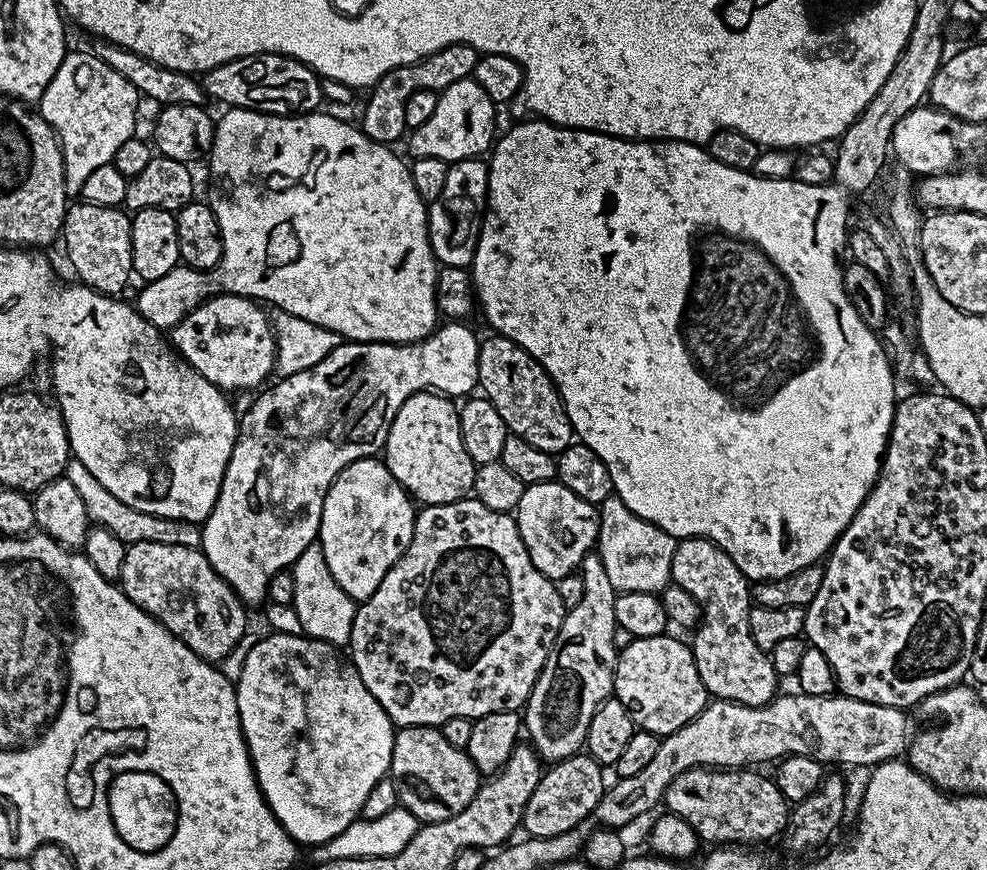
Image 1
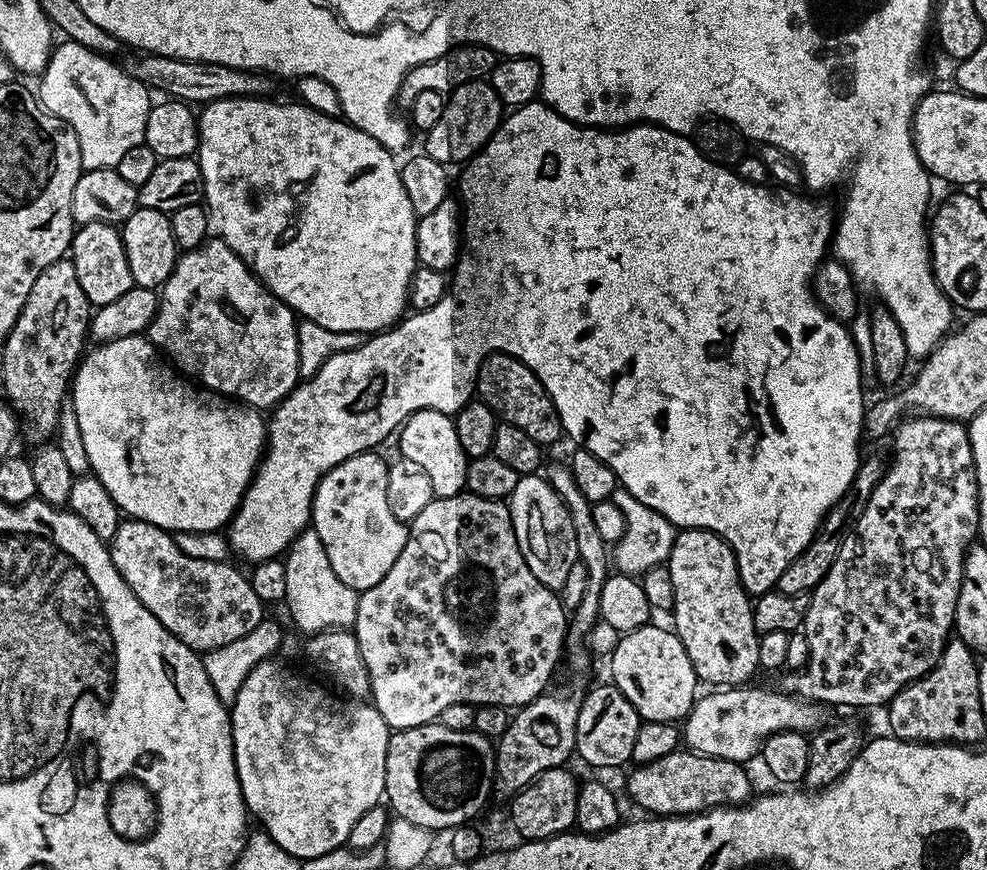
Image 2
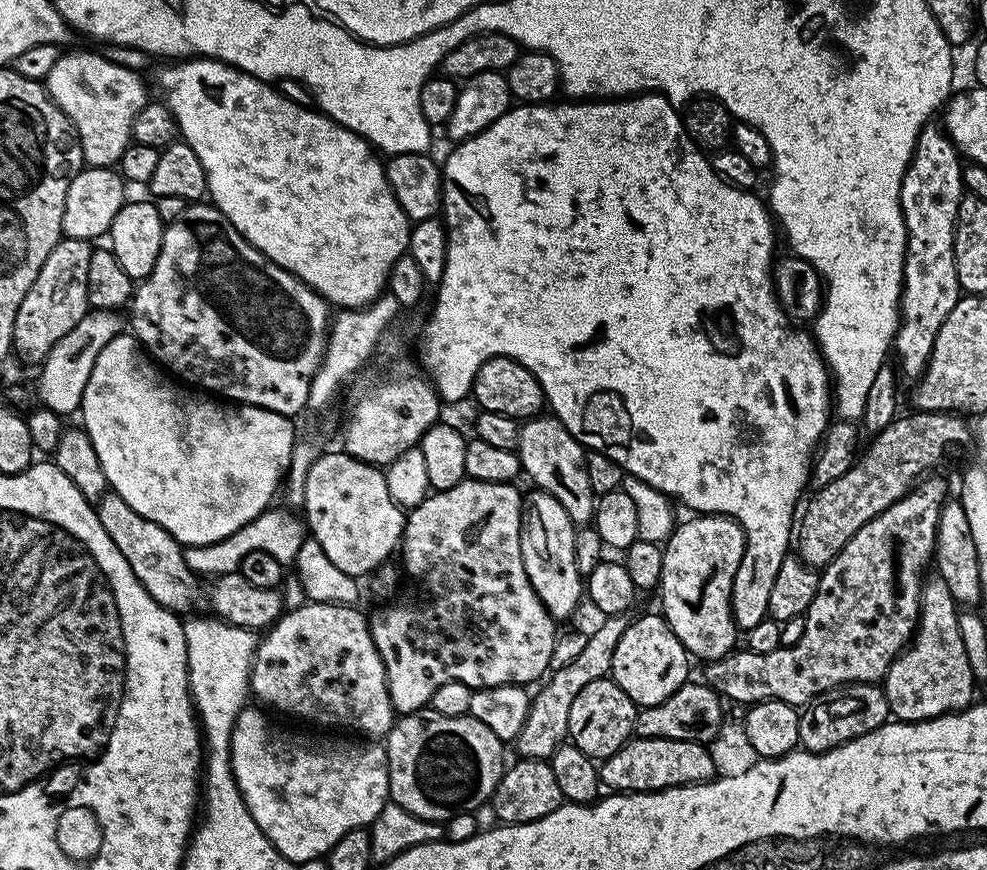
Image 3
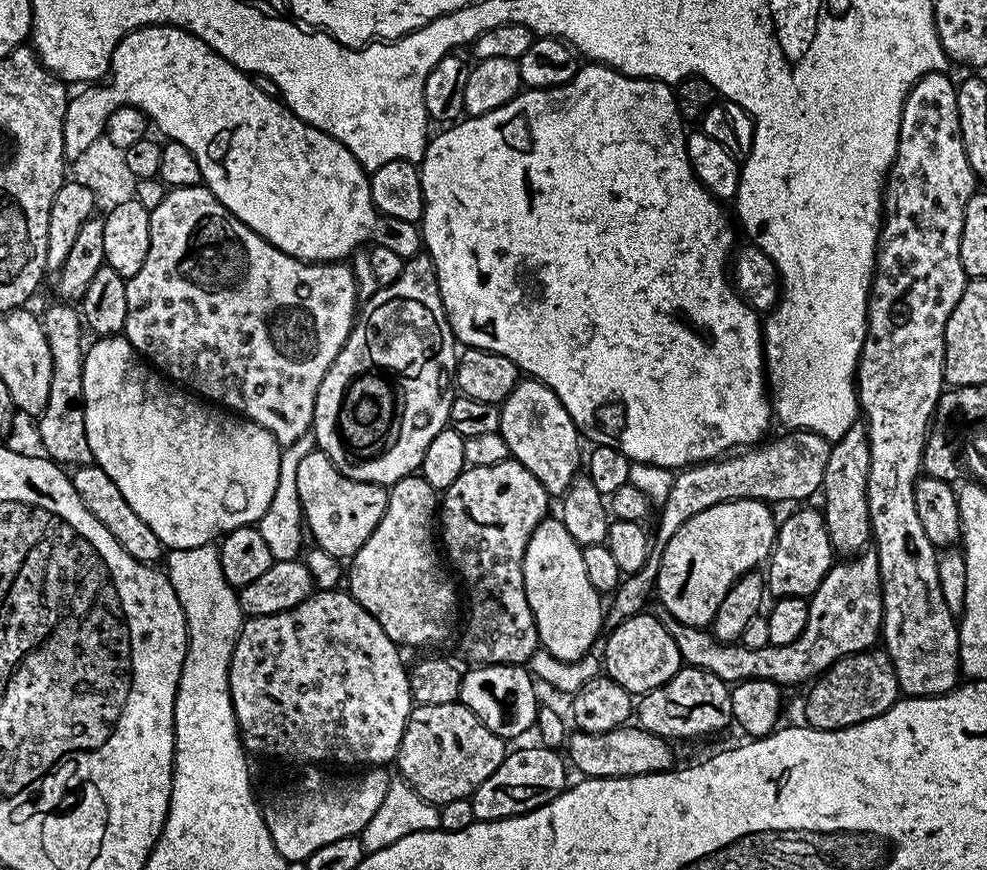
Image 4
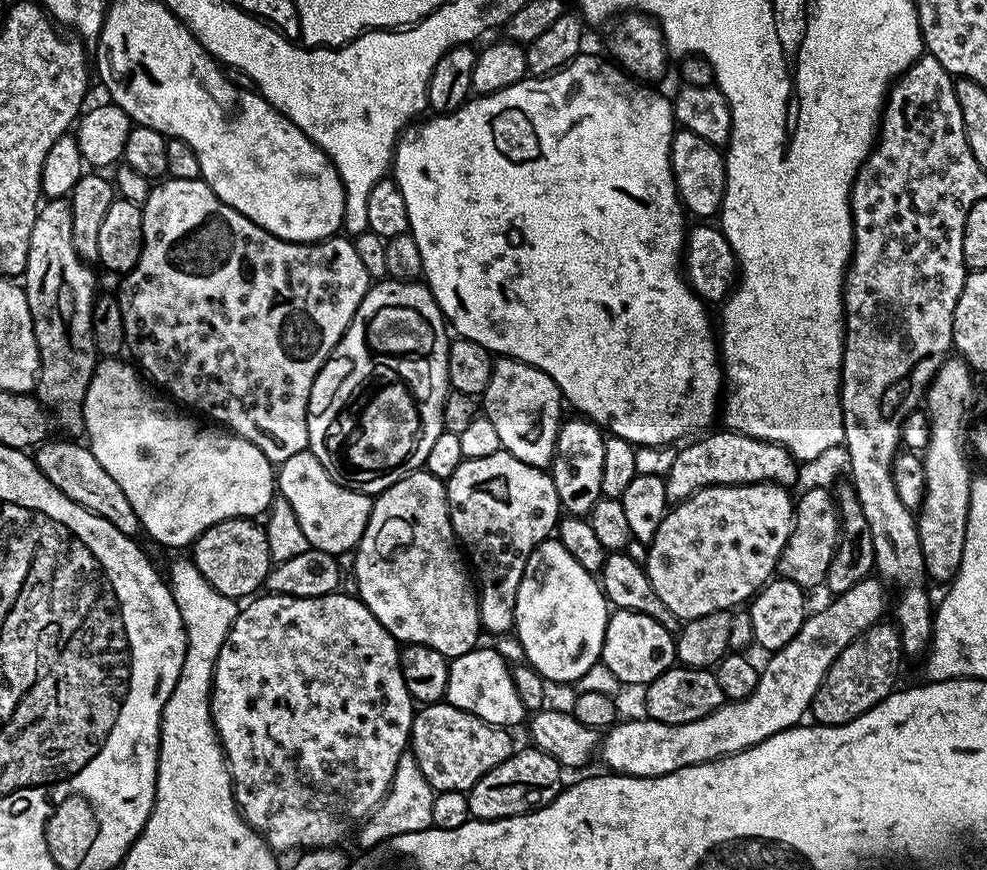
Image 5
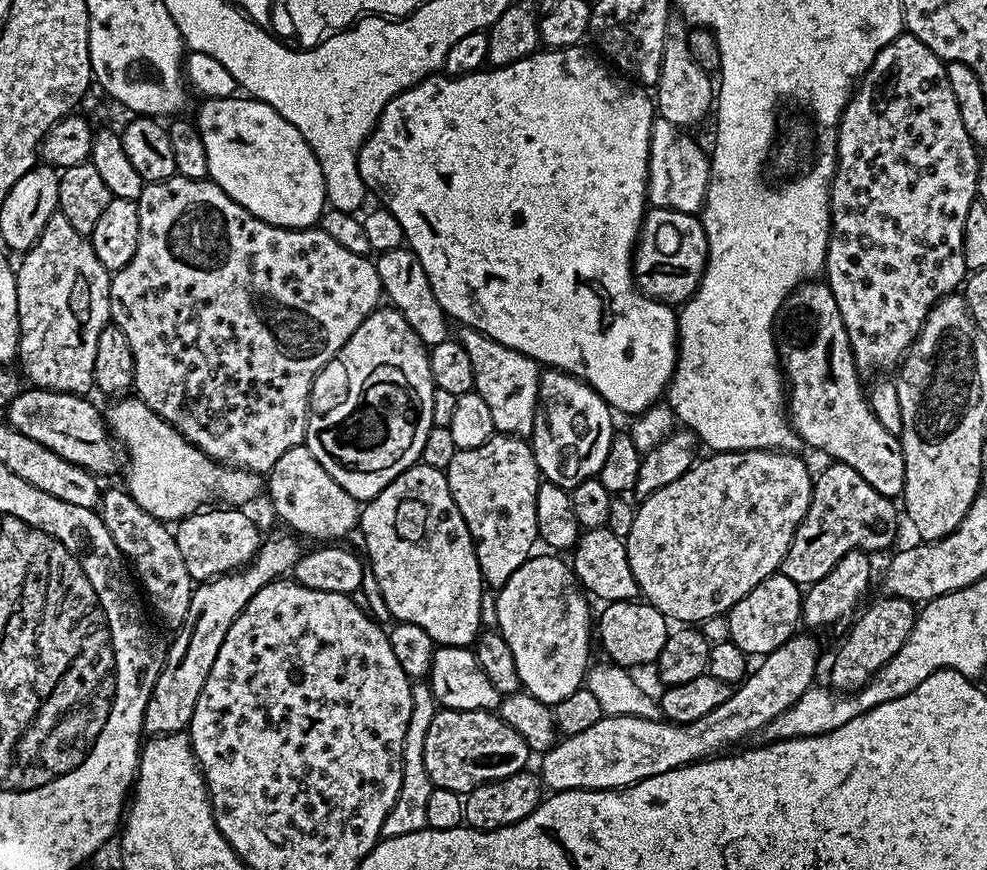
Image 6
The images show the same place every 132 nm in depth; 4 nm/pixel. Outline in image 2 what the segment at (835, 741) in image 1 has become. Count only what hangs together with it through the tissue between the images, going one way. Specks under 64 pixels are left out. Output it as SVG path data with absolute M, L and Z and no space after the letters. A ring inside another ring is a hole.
M724 686L719 690L708 690L693 704L682 724L682 740L691 751L710 758L726 758L736 764L748 762L751 756L761 755L764 743L776 732L802 732L811 734L825 723L825 709L815 702L809 702L783 690L771 692L768 688L753 686Z

